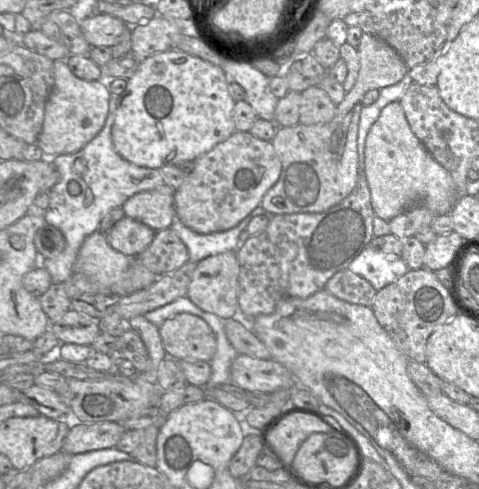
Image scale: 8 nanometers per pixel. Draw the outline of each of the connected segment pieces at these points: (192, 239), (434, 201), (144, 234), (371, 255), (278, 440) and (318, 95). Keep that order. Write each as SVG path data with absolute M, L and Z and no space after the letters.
M262 205L256 207L247 217L245 217L236 227L222 232L211 234L199 234L185 226L177 214L173 217L172 228L176 234L185 243L189 251L189 257L192 262L200 261L224 252L232 251L244 244L249 237L246 231L252 218L258 215L276 215L268 213Z
M399 101L386 105L371 126L366 137L364 158L372 208L377 217L387 222L416 201L421 201L436 216L441 216L449 214L459 200L451 175L413 133Z
M125 216L107 232L110 246L127 256L143 252L154 240L156 232L148 225Z
M366 246L347 269L366 279L376 291L397 281L410 269L401 256Z
M304 413L284 417L260 436L278 456L284 468L290 469L301 443L313 433L333 433L335 428L320 418Z
M318 85L301 92L299 123L304 125L324 124L336 114L337 105Z

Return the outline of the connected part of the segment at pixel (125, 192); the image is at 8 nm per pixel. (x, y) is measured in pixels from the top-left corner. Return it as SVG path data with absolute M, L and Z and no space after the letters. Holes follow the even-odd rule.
M106 126L81 150L49 158L60 174L60 179L52 190L63 195L64 205L57 210L48 208L44 212L44 217L46 223L62 231L66 239L66 247L56 258L41 260L40 264L48 270L53 283L60 283L73 275L74 265L83 241L87 236L99 230L102 218L109 211L122 207L137 193L153 190L166 184L160 169L141 167L120 156L114 149L112 137L107 137ZM73 181L81 187L81 193L78 195L71 195L68 191L69 184Z

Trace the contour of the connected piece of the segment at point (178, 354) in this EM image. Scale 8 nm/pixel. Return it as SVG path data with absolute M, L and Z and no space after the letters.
M181 313L165 320L159 327L167 356L178 360L209 362L217 343L209 324L197 315Z

